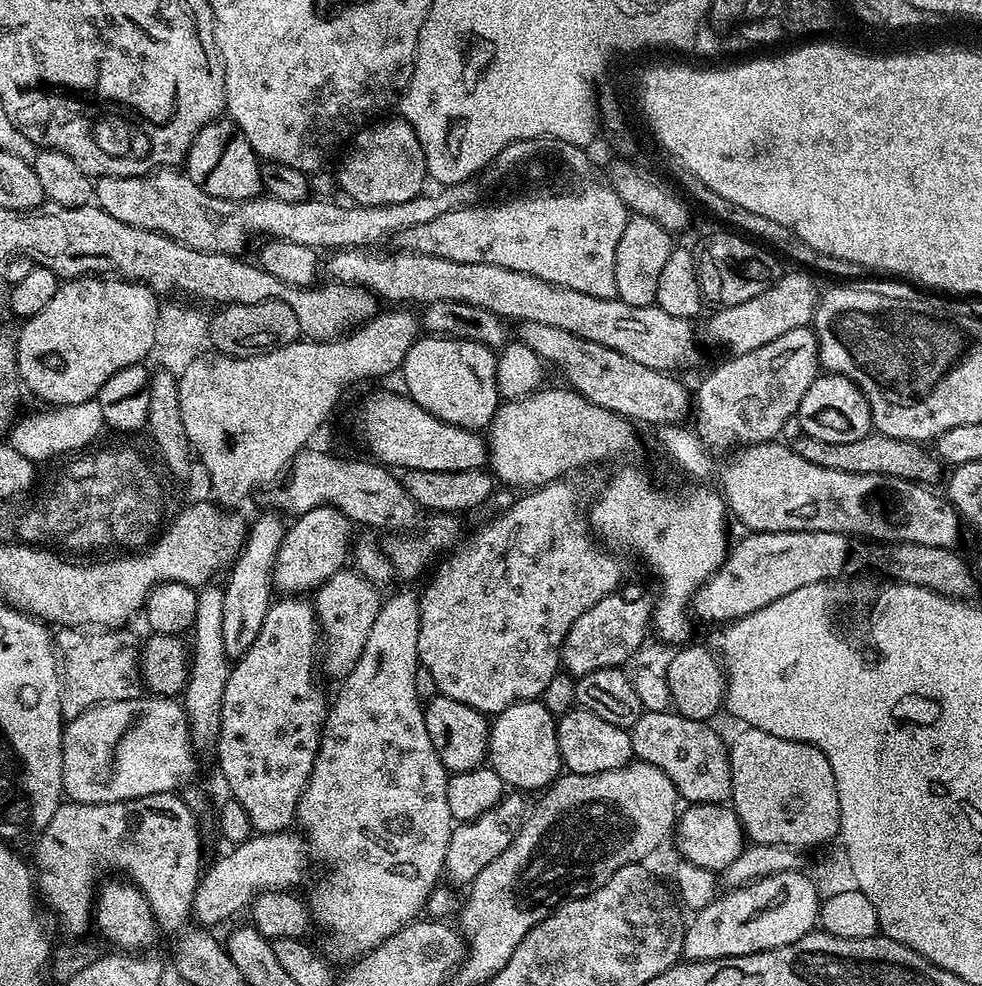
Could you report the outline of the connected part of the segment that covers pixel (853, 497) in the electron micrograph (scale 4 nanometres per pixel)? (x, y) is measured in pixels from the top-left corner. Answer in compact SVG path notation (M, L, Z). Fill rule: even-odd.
M769 442L767 444L750 444L739 447L732 458L732 461L720 472L720 488L722 499L727 511L736 515L736 520L740 524L745 524L748 532L843 532L849 538L856 536L869 536L872 542L903 542L905 544L921 544L922 546L934 546L935 548L957 547L960 540L960 527L962 521L956 507L943 495L935 496L931 487L923 484L916 484L913 480L903 480L893 476L883 476L882 474L850 474L846 470L826 470L826 466L814 466L814 462L806 462L787 443Z

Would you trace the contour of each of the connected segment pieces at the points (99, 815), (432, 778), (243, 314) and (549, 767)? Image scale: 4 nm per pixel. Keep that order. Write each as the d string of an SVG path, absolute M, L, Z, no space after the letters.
M163 792L150 794L141 800L119 800L116 804L61 803L60 809L39 833L36 844L34 879L38 885L38 896L48 903L54 915L60 916L60 924L69 932L69 937L80 938L94 920L94 901L101 879L100 868L112 864L113 873L127 878L142 890L157 925L168 932L184 928L193 919L192 903L196 887L200 885L202 863L200 864L200 832L196 829L193 809L181 800L179 795Z
M404 588L396 592L392 597L385 599L378 610L378 618L374 618L374 627L370 629L366 637L366 646L362 646L362 654L350 670L350 674L344 677L340 688L336 692L336 700L331 701L328 717L324 723L324 733L320 735L320 749L314 762L314 770L308 779L306 790L296 807L295 823L300 824L299 831L306 841L307 847L321 860L328 864L328 877L306 896L306 903L313 913L320 915L320 924L328 931L332 939L332 948L341 952L344 956L359 957L361 954L377 948L386 938L390 938L398 930L402 930L411 924L425 911L428 897L441 883L444 876L444 859L446 858L446 846L450 846L450 834L454 827L454 821L450 814L450 805L446 803L446 786L448 785L449 771L442 766L438 754L434 750L434 742L430 742L430 734L426 734L426 718L424 717L424 704L414 690L414 670L422 667L418 654L418 626L420 625L420 597L414 591Z
M267 300L253 304L226 304L217 312L220 313L208 321L208 339L211 347L222 356L265 356L275 348L301 339L298 318L294 318L294 310L290 310L286 302Z
M523 700L502 710L491 721L487 763L509 789L547 789L561 775L562 761L556 737L557 717L540 700Z

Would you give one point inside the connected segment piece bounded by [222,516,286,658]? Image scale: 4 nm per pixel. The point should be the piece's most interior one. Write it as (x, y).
(248, 595)

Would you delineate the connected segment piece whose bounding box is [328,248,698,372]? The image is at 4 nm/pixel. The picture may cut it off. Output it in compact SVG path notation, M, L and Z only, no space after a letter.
M345 248L343 250L333 251L331 255L329 255L332 257L330 257L328 260L328 272L330 275L332 275L329 277L331 277L331 279L335 281L335 283L337 284L357 284L360 288L365 288L367 292L373 292L373 294L376 295L377 298L379 298L381 301L396 300L392 302L404 302L400 300L413 300L413 302L416 303L417 306L433 304L434 302L446 302L447 300L449 300L450 302L470 302L470 306L482 306L482 310L490 310L493 314L495 314L495 316L500 317L500 319L505 322L519 322L521 320L529 320L530 322L543 322L545 326L558 326L558 330L566 330L570 334L578 334L578 338L590 338L590 342L598 342L602 346L610 346L610 350L618 350L618 354L626 354L626 358L634 358L634 362L642 362L642 366L650 366L651 368L653 368L654 370L658 370L659 372L677 370L676 368L684 368L687 366L687 364L692 364L696 360L696 334L698 338L698 332L697 332L697 329L696 329L696 332L694 329L692 329L692 326L694 326L693 321L692 320L675 320L673 316L671 316L670 314L666 314L666 310L662 310L661 308L658 308L655 306L651 308L647 308L646 306L626 306L626 302L622 302L621 300L618 300L615 298L611 300L607 300L606 298L598 298L597 296L591 296L590 294L582 294L578 290L570 290L569 288L558 288L556 287L556 285L548 284L547 282L545 282L545 280L542 280L538 278L537 276L531 276L530 274L526 274L525 272L515 272L514 270L506 270L505 268L503 268L502 266L498 266L497 264L475 264L474 262L454 262L450 258L438 258L437 256L431 256L430 254L422 254L421 252L405 252L403 250L391 250L392 252L388 252L385 254L385 256L383 256L382 253L376 252L376 251L380 251L380 250L365 250L362 248Z

